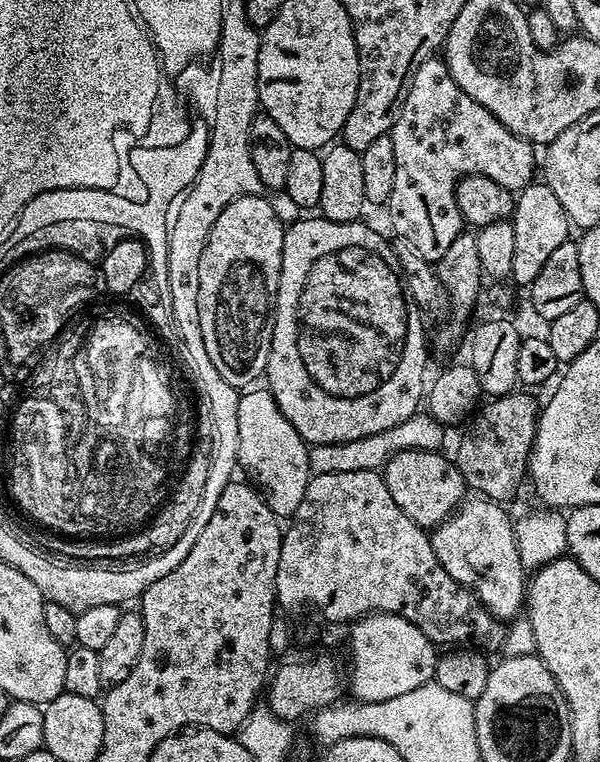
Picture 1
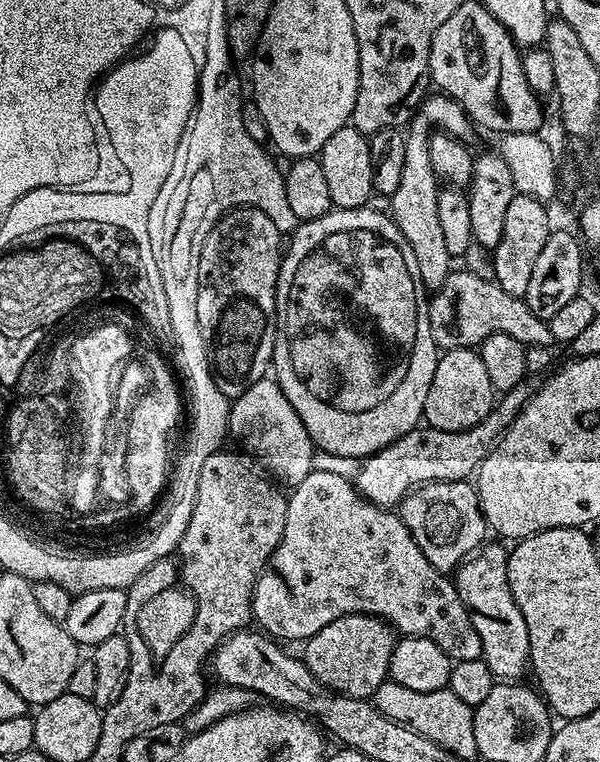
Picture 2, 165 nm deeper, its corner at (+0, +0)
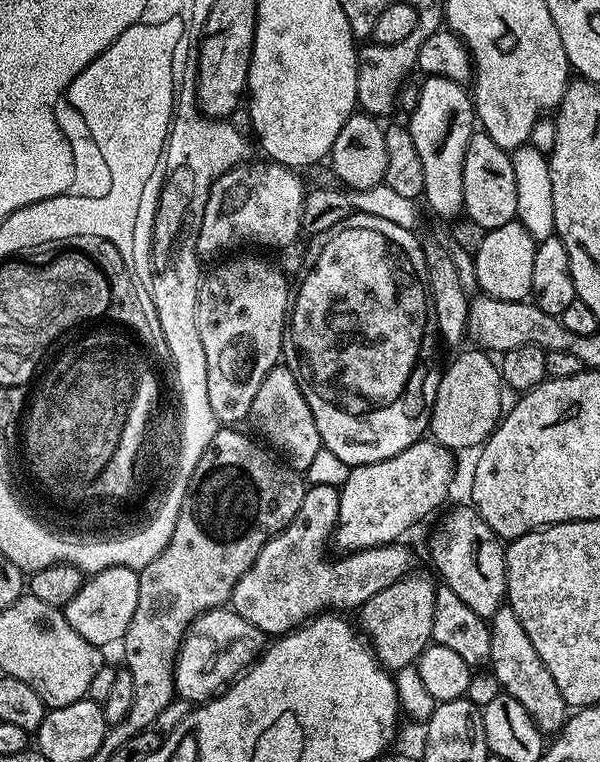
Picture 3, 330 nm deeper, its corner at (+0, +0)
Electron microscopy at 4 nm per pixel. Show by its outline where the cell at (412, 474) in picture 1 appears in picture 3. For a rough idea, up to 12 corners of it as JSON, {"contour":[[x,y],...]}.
{"contour":[[475,507],[432,538],[432,564],[474,614],[506,596],[505,545]]}

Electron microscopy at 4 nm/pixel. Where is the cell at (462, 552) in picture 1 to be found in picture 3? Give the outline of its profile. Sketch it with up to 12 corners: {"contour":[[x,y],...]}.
{"contour":[[491,617],[490,670],[541,733],[566,705],[522,622]]}

